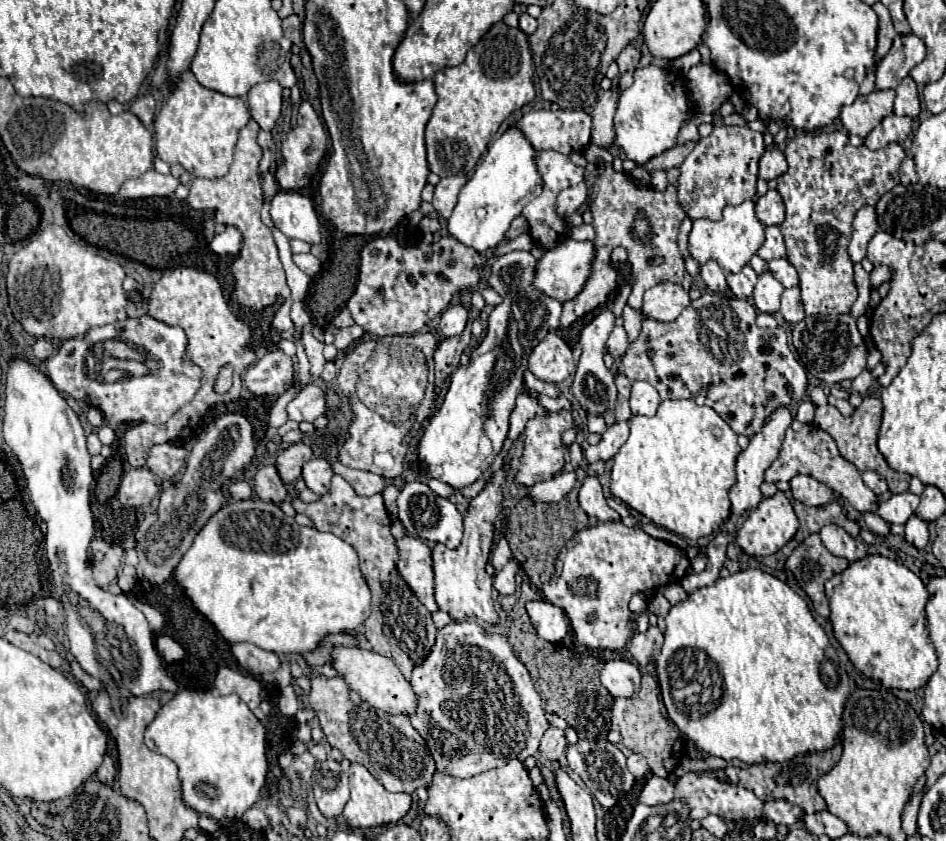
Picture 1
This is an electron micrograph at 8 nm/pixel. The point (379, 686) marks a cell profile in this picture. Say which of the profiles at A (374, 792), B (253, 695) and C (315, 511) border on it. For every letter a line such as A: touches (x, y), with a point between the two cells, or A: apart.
A: apart
B: apart
C: touches (393, 663)

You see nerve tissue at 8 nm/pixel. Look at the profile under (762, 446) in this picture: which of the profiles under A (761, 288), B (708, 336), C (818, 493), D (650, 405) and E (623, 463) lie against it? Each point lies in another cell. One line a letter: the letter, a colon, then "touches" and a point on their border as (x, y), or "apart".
A: apart
B: touches (767, 416)
C: apart
D: apart
E: touches (734, 482)

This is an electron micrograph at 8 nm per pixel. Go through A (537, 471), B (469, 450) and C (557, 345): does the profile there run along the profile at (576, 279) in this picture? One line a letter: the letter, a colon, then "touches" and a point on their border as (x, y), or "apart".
A: apart
B: touches (539, 290)
C: apart

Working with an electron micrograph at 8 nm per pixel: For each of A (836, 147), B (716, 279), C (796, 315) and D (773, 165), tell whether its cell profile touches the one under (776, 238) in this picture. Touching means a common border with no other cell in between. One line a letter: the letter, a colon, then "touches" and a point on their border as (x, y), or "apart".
A: touches (783, 239)
B: apart
C: apart
D: apart

